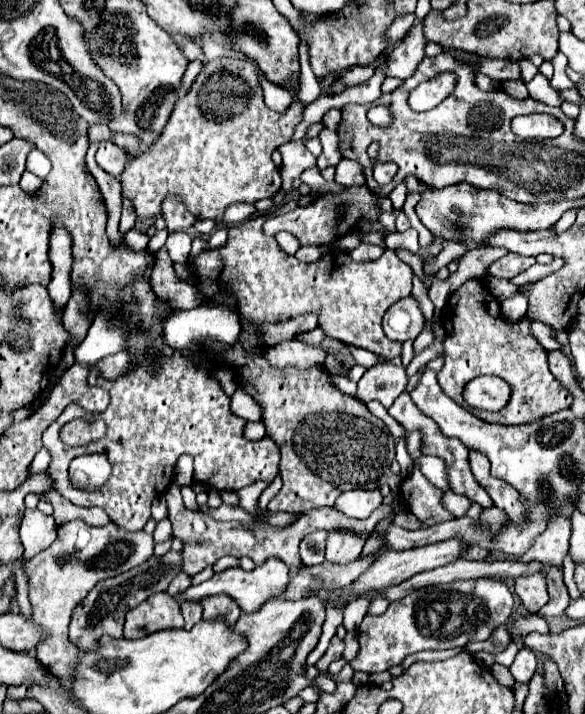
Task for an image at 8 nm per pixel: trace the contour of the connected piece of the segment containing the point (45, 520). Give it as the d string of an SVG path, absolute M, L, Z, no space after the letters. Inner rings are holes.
M27 510L21 524L21 542L25 546L23 558L33 558L39 550L45 550L57 536L57 524L51 516L39 510Z

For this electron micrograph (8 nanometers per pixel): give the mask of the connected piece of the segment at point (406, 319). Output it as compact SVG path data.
M407 296L399 302L395 302L385 318L383 318L383 330L389 340L405 342L405 340L415 340L425 326L425 316L419 308L419 302L415 296Z

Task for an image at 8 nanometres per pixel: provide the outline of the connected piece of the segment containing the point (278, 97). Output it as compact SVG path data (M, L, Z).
M257 64L256 66L259 70L259 81L263 90L265 104L274 111L284 112L291 105L293 97L286 90L269 82Z

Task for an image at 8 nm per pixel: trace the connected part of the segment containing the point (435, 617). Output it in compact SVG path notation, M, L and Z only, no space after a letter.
M483 578L483 580L457 580L447 584L447 588L421 588L419 592L411 592L403 600L391 602L389 608L379 616L365 616L359 626L359 654L349 662L355 672L375 674L385 672L391 666L397 666L403 662L405 656L421 652L421 650L445 650L455 646L465 646L469 642L487 640L491 632L499 624L507 624L513 610L513 594L505 586L505 582L495 578Z

